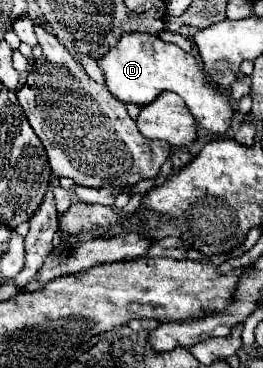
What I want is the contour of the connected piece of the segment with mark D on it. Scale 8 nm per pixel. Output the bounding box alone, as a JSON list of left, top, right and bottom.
[99,33,235,135]

